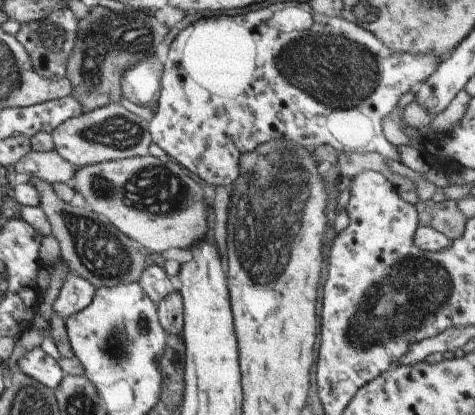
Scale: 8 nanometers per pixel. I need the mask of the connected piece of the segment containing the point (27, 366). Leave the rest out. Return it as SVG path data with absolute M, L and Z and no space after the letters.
M34 347L21 356L17 361L16 369L52 390L57 388L64 375L58 362L41 347Z

